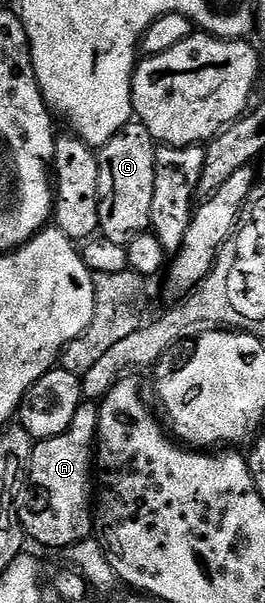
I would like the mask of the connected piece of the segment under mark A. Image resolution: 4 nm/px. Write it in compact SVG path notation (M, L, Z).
M82 402L68 432L55 438L38 440L33 445L33 453L27 471L27 479L33 483L37 491L37 512L25 512L19 516L19 523L25 530L30 541L42 544L45 548L72 549L74 544L80 544L94 535L94 509L91 507L91 465L95 460L95 445L97 443L97 409L93 402Z

